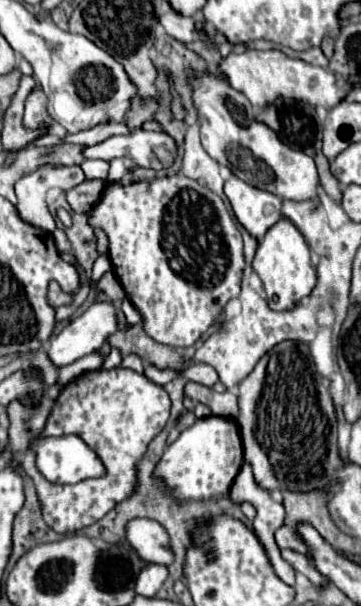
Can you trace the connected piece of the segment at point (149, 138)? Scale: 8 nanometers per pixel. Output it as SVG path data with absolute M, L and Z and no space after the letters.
M133 130L125 136L111 136L109 140L85 148L85 158L113 160L123 158L141 168L163 170L177 158L177 144L167 132Z

